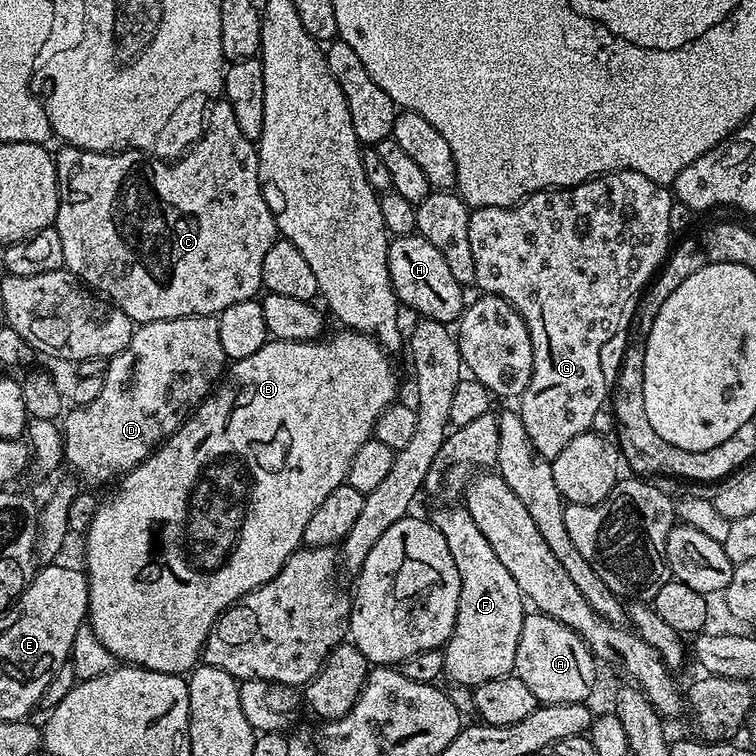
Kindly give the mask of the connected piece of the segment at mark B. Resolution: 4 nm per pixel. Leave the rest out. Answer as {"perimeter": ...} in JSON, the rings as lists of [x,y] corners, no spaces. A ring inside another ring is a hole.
{"perimeter":[[[340,330],[337,336],[330,336],[331,335],[318,340],[269,339],[268,343],[262,346],[262,350],[254,350],[254,354],[250,354],[250,358],[242,358],[241,360],[235,361],[235,363],[227,369],[223,379],[213,387],[212,391],[205,396],[203,402],[196,407],[195,412],[184,421],[182,427],[180,427],[170,439],[164,441],[151,456],[147,456],[137,468],[125,472],[119,483],[115,485],[115,487],[117,486],[116,493],[114,493],[105,504],[103,501],[103,503],[97,507],[94,518],[90,522],[86,535],[83,537],[83,540],[85,539],[84,560],[88,563],[88,568],[86,567],[86,575],[88,577],[88,615],[86,620],[87,623],[92,625],[92,630],[97,636],[98,642],[100,642],[117,661],[137,668],[149,668],[155,672],[175,672],[177,674],[191,673],[194,667],[194,661],[192,661],[192,600],[224,600],[223,602],[235,602],[242,599],[248,592],[252,592],[256,588],[261,588],[263,584],[270,582],[270,578],[274,578],[278,574],[278,570],[282,570],[286,558],[290,558],[290,554],[294,554],[296,549],[304,544],[306,522],[310,522],[310,518],[314,518],[314,510],[318,510],[318,506],[322,506],[322,502],[326,502],[327,496],[330,495],[330,490],[334,490],[339,484],[347,481],[350,462],[354,462],[354,454],[358,454],[358,450],[361,449],[362,445],[366,443],[367,440],[373,439],[376,430],[376,419],[378,419],[378,417],[384,413],[384,410],[389,408],[397,399],[396,372],[392,369],[391,362],[388,361],[388,359],[390,359],[389,353],[380,347],[377,340],[373,340],[370,336],[365,336],[363,332]]]}

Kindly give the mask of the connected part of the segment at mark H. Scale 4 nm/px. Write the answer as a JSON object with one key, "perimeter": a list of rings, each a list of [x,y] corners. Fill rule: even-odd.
{"perimeter":[[[419,234],[395,237],[388,245],[388,269],[390,270],[390,282],[396,292],[396,299],[426,320],[437,320],[449,326],[455,325],[466,307],[464,300],[465,285],[454,278],[450,266],[446,266],[446,258],[442,253],[430,246],[426,238]]]}

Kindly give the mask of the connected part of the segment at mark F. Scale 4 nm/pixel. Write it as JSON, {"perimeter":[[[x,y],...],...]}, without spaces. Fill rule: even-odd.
{"perimeter":[[[463,506],[437,508],[440,509],[430,516],[432,525],[446,538],[446,546],[450,546],[450,554],[454,554],[454,566],[458,566],[460,575],[460,597],[454,630],[442,649],[444,676],[450,678],[452,684],[475,686],[482,682],[490,682],[494,678],[502,678],[513,671],[514,658],[518,650],[518,634],[522,634],[522,622],[526,615],[526,601],[518,590],[518,582],[514,582],[510,570],[502,566],[498,554],[494,554],[490,542],[486,542],[486,537],[482,534],[482,530],[478,530],[474,518],[470,518],[467,508]]]}

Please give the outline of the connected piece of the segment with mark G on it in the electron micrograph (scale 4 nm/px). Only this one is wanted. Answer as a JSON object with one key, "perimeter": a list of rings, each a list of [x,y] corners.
{"perimeter":[[[605,172],[592,180],[582,182],[573,188],[547,188],[544,192],[536,192],[521,200],[511,208],[502,206],[486,206],[474,208],[468,213],[470,218],[470,251],[474,254],[475,287],[481,293],[490,296],[501,296],[506,302],[518,310],[518,314],[526,322],[530,342],[532,343],[532,377],[526,390],[518,398],[518,411],[522,418],[522,426],[526,426],[526,434],[530,442],[534,442],[534,450],[549,461],[553,460],[566,445],[574,442],[578,434],[589,431],[594,422],[594,414],[605,407],[610,396],[610,376],[604,373],[604,360],[600,357],[600,348],[604,348],[612,340],[612,335],[619,330],[620,324],[631,321],[636,315],[638,297],[647,289],[650,281],[660,271],[669,251],[668,239],[673,239],[670,230],[670,206],[674,196],[665,185],[646,178],[646,174],[637,172]]]}

